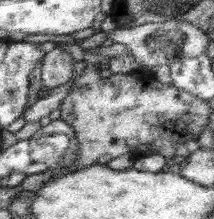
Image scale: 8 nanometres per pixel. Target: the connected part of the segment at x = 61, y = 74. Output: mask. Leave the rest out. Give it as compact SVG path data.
M56 47L46 53L42 67L42 85L49 90L56 89L70 81L70 77L75 74L76 59L60 47Z

